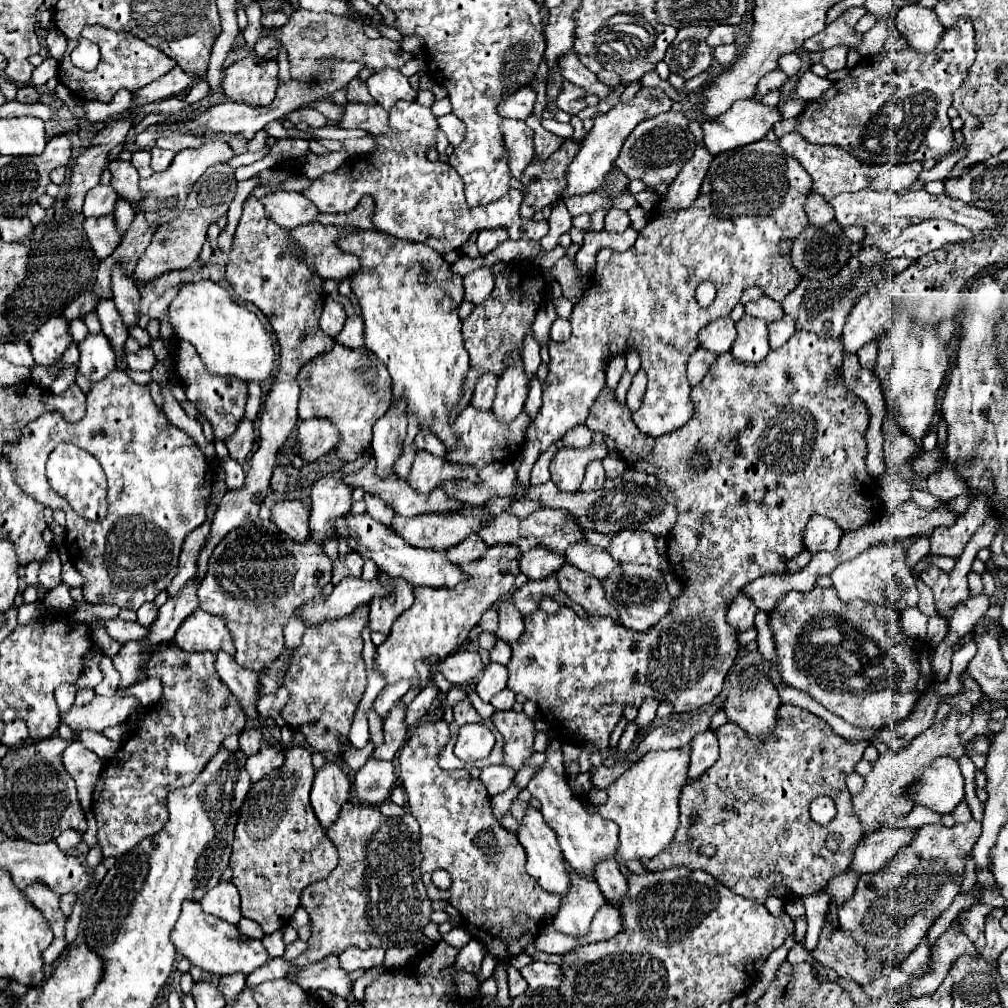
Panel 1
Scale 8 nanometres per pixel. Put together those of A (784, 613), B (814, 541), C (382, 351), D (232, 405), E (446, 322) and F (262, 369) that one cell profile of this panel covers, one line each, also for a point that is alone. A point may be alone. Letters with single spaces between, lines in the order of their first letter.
A
B
C E
D
F

